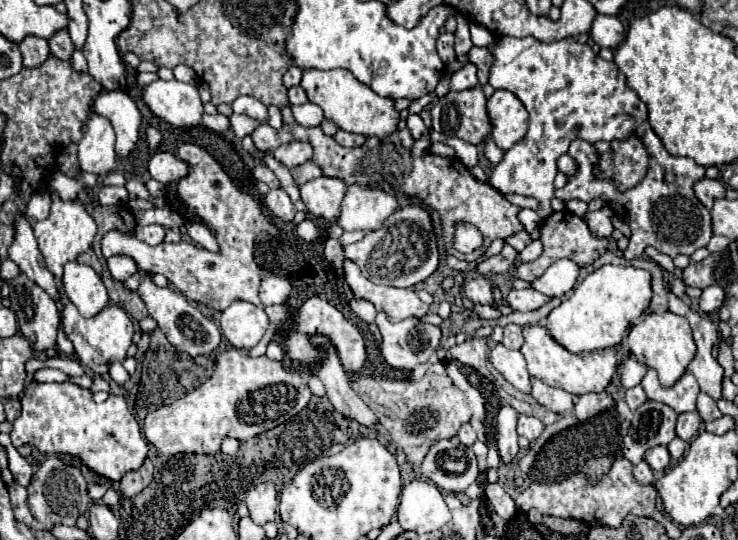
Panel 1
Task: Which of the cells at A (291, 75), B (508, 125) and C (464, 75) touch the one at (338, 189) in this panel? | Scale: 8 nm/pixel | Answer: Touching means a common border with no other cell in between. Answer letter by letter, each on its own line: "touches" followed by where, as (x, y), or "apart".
A: apart
B: apart
C: apart

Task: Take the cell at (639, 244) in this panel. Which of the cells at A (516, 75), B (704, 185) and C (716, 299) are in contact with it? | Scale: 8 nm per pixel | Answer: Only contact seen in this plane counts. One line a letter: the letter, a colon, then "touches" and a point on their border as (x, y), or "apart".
A: touches (576, 139)
B: touches (697, 196)
C: apart

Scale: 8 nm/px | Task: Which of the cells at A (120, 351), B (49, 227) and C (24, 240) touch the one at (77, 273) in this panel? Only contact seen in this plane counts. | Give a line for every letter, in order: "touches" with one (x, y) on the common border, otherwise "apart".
A: touches (81, 313)
B: touches (63, 267)
C: touches (60, 288)

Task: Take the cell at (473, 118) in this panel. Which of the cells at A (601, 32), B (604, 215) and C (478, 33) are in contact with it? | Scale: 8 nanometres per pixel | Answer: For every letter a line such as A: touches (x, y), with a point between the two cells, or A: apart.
A: apart
B: apart
C: apart

